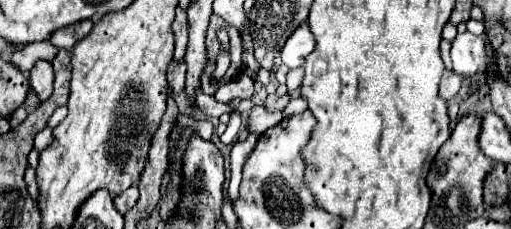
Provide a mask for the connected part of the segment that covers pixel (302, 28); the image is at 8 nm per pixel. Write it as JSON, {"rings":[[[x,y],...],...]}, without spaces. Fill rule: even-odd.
{"rings":[[[307,23],[299,25],[287,39],[287,43],[281,49],[281,59],[289,69],[301,67],[307,59],[307,55],[315,49],[315,37]]]}

